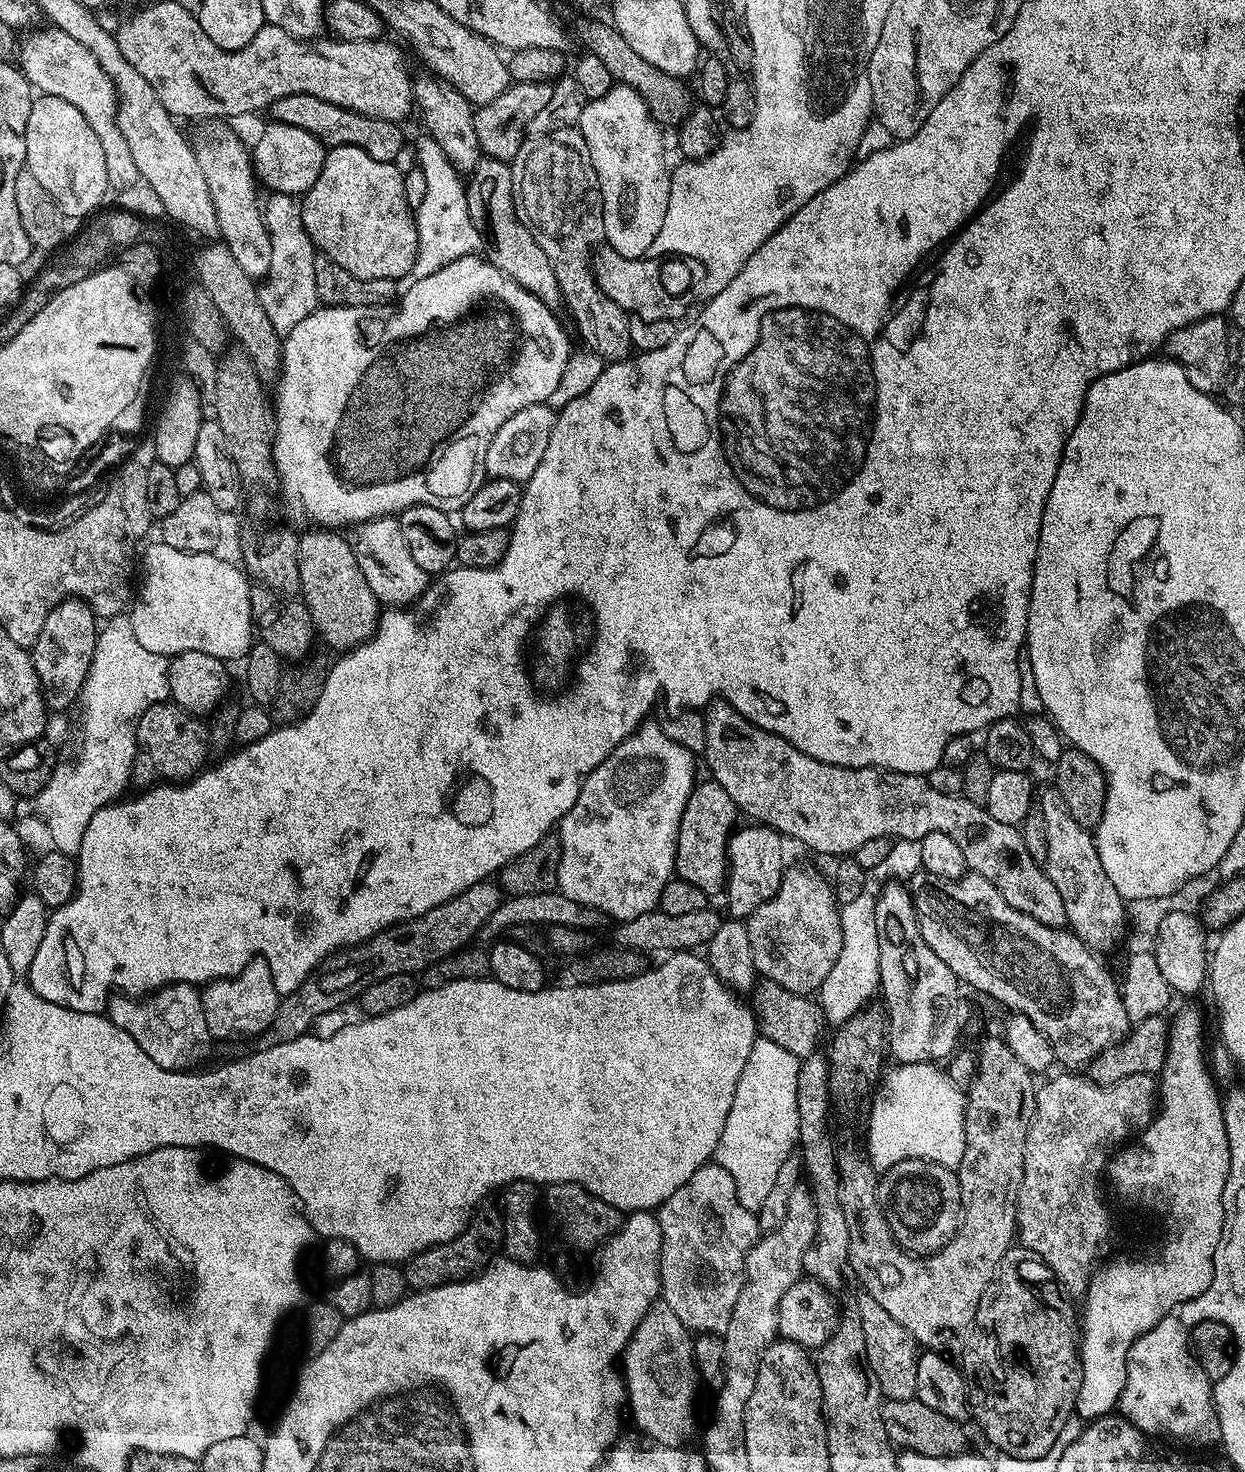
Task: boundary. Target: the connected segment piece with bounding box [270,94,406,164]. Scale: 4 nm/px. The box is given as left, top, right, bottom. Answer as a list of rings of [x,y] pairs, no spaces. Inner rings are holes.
[[[290,94],[286,98],[278,98],[272,103],[270,115],[277,124],[299,126],[302,130],[310,130],[310,134],[314,134],[314,138],[318,138],[328,148],[358,146],[378,162],[393,163],[406,146],[403,127],[399,123],[366,117],[354,110],[332,105],[322,98],[310,98],[310,94]]]

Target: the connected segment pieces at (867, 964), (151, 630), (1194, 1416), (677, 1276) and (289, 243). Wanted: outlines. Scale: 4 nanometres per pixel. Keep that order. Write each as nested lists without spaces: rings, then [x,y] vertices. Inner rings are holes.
[[[861,892],[854,902],[846,902],[840,909],[842,950],[838,950],[838,962],[834,962],[830,974],[826,974],[826,982],[822,982],[818,993],[818,1003],[824,1010],[827,1023],[832,1026],[845,1024],[854,1018],[854,1014],[873,1003],[872,995],[880,992],[876,896],[870,892]]]
[[[155,543],[142,552],[144,585],[139,585],[140,597],[130,609],[134,638],[145,650],[169,658],[183,652],[210,654],[225,662],[247,657],[254,643],[249,577],[220,554],[179,552]]]
[[[1169,1314],[1161,1318],[1150,1330],[1146,1330],[1146,1334],[1139,1336],[1134,1342],[1134,1346],[1130,1346],[1130,1354],[1126,1358],[1126,1386],[1120,1395],[1118,1412],[1124,1419],[1131,1422],[1139,1432],[1143,1432],[1149,1438],[1169,1436],[1172,1440],[1185,1440],[1188,1444],[1214,1444],[1216,1446],[1220,1444],[1220,1423],[1218,1422],[1218,1414],[1216,1413],[1216,1404],[1212,1401],[1213,1387],[1213,1380],[1206,1374],[1206,1370],[1202,1370],[1200,1363],[1196,1361],[1190,1343],[1190,1332],[1186,1327],[1185,1321],[1181,1320],[1179,1315]]]
[[[709,1162],[703,1164],[698,1170],[694,1170],[694,1175],[690,1177],[690,1182],[686,1182],[686,1186],[678,1186],[678,1190],[674,1190],[674,1194],[670,1194],[670,1198],[666,1198],[666,1202],[660,1204],[655,1217],[662,1230],[662,1250],[660,1251],[660,1291],[662,1293],[662,1301],[666,1306],[670,1306],[674,1310],[679,1321],[684,1324],[688,1331],[696,1334],[723,1335],[730,1323],[731,1311],[734,1310],[738,1294],[742,1293],[747,1255],[750,1254],[751,1248],[756,1245],[756,1241],[762,1236],[757,1213],[751,1212],[749,1208],[742,1206],[742,1202],[738,1202],[734,1178],[730,1178],[730,1174],[726,1174],[723,1166],[715,1162]]]
[[[273,192],[267,198],[262,211],[271,238],[271,258],[270,270],[264,277],[266,286],[259,291],[260,301],[275,332],[285,336],[319,307],[314,273],[318,253],[302,222],[302,202],[281,192]]]

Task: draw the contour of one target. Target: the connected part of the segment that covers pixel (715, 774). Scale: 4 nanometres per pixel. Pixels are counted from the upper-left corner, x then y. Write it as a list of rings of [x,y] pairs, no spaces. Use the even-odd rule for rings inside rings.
[[[719,698],[703,709],[706,740],[702,753],[708,759],[711,779],[730,794],[741,813],[749,817],[749,821],[765,824],[779,832],[781,837],[793,836],[800,844],[821,852],[824,856],[847,857],[855,853],[862,842],[870,842],[870,838],[883,836],[900,840],[919,840],[926,834],[947,834],[958,842],[958,850],[962,850],[962,858],[966,858],[969,869],[977,872],[986,882],[990,882],[1022,914],[1030,914],[1038,922],[1051,928],[1064,928],[1067,925],[1066,906],[1062,902],[1062,894],[1050,882],[1048,873],[1041,865],[1030,858],[1026,851],[1026,842],[1022,842],[1019,827],[998,822],[989,814],[987,807],[975,804],[963,794],[951,796],[941,794],[928,785],[924,776],[915,776],[909,772],[889,772],[887,768],[843,768],[837,764],[827,764],[818,758],[810,758],[802,754],[786,738],[773,732],[762,730],[752,724],[734,706],[730,706]]]

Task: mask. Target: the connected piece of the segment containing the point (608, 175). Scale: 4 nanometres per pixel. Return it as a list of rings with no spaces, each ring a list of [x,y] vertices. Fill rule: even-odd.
[[[617,83],[606,94],[602,94],[602,98],[590,100],[585,103],[582,114],[578,121],[578,130],[582,134],[582,138],[586,138],[586,146],[590,150],[590,158],[594,170],[598,174],[598,186],[602,194],[602,214],[604,215],[604,240],[607,247],[618,250],[618,254],[622,254],[626,258],[644,258],[648,256],[650,245],[654,243],[654,238],[658,238],[658,230],[662,230],[662,221],[666,219],[666,206],[670,202],[670,164],[668,168],[668,160],[664,157],[664,136],[661,125],[657,124],[656,119],[650,114],[650,110],[646,102],[641,98],[639,93],[627,85]]]

